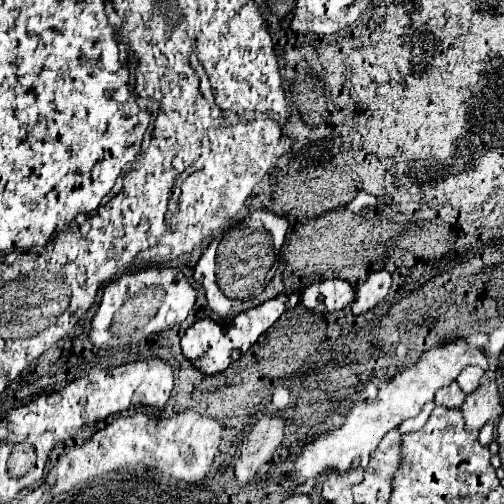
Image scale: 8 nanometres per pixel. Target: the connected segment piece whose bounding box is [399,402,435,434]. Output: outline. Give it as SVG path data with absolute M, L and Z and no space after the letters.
M427 402L417 417L407 419L399 426L400 432L408 434L420 430L427 422L434 408L435 404L433 402Z

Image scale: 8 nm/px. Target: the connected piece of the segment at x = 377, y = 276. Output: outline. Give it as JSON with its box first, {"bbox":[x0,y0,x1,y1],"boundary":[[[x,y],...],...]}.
{"bbox":[351,270,391,316],"boundary":[[[385,270],[371,272],[369,278],[365,280],[365,284],[361,284],[357,290],[357,298],[351,304],[353,314],[359,316],[359,314],[365,314],[367,310],[375,308],[387,296],[389,286],[391,286],[391,274],[389,272],[385,272]]]}

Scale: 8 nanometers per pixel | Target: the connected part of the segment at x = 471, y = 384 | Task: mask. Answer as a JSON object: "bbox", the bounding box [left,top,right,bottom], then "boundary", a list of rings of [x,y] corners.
{"bbox":[457,366,484,394],"boundary":[[[469,366],[469,368],[465,368],[459,376],[457,376],[457,384],[461,386],[461,390],[465,392],[465,394],[471,394],[471,392],[475,392],[477,388],[479,388],[479,380],[481,380],[481,376],[484,375],[484,371],[478,366]]]}

